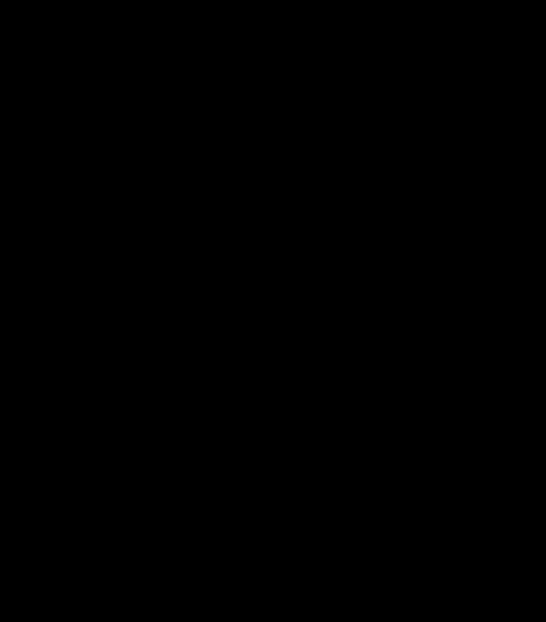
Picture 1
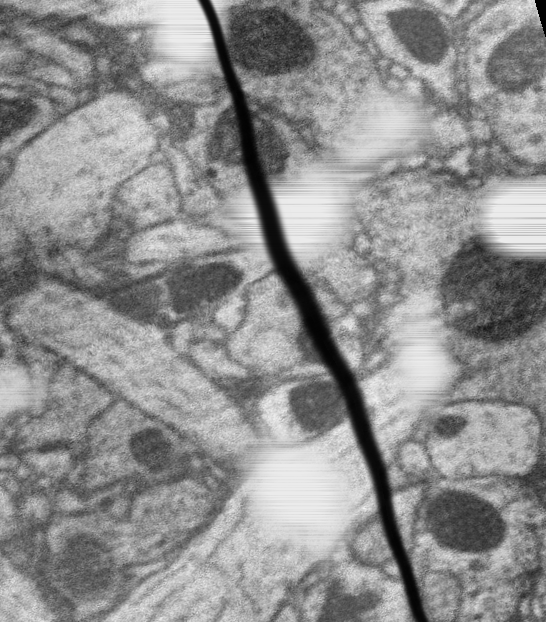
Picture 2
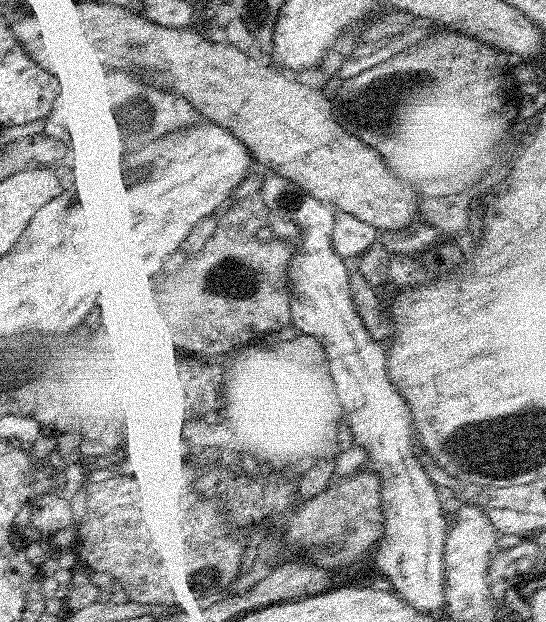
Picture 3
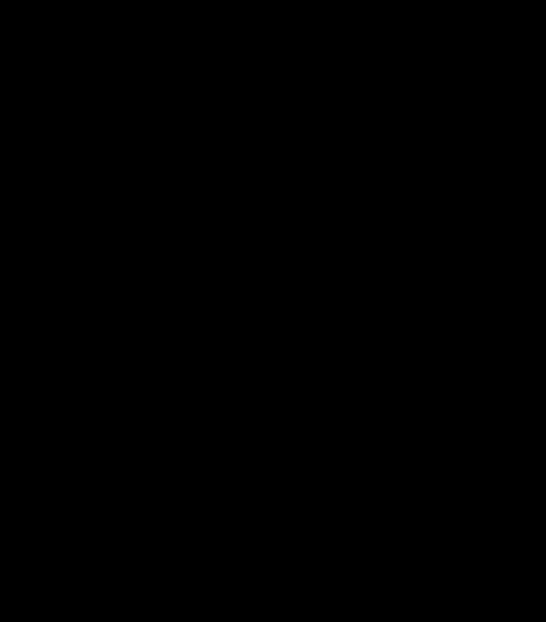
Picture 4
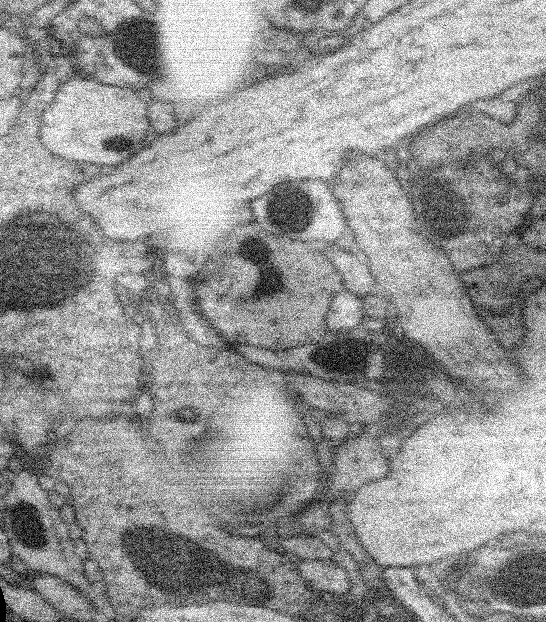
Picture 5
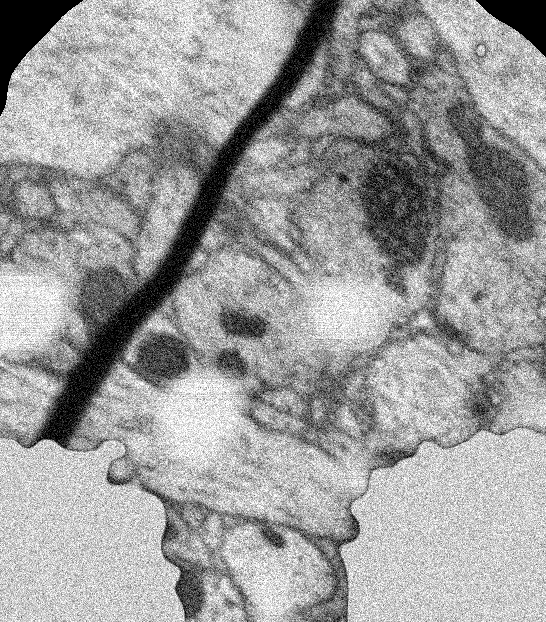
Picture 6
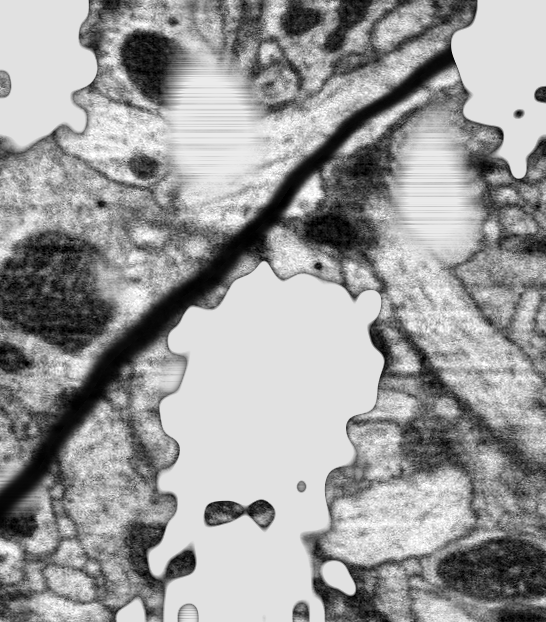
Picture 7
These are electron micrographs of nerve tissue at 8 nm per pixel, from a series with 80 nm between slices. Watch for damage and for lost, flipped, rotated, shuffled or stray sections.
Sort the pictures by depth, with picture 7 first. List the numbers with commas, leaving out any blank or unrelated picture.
7, 2, 5, 6, 3

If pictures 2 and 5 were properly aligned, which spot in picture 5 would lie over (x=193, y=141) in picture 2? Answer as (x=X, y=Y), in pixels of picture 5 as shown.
(x=311, y=497)

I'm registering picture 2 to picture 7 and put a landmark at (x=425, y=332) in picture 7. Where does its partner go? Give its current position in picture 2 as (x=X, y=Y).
(x=122, y=328)

